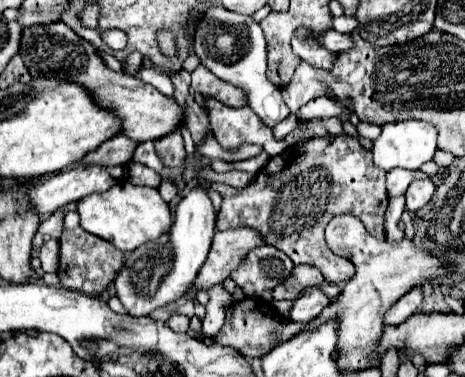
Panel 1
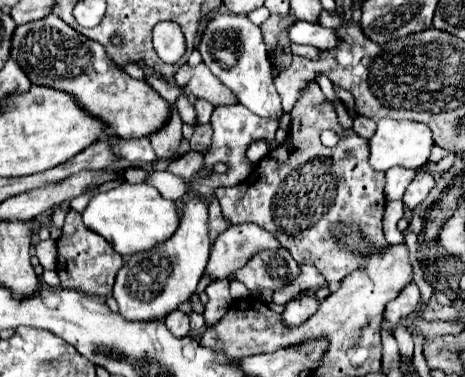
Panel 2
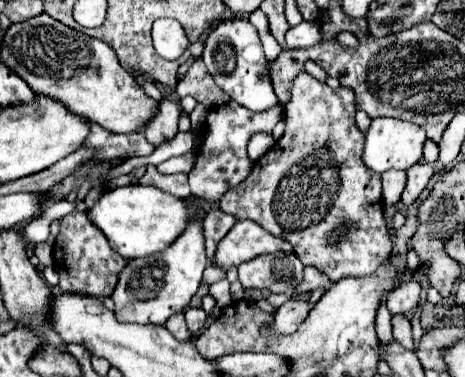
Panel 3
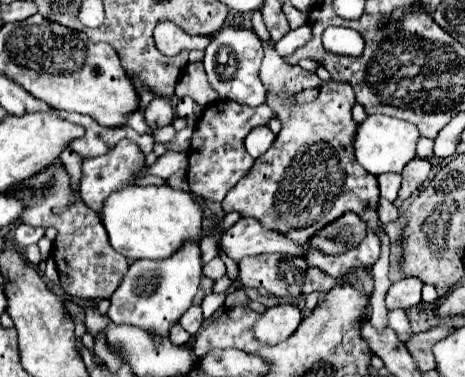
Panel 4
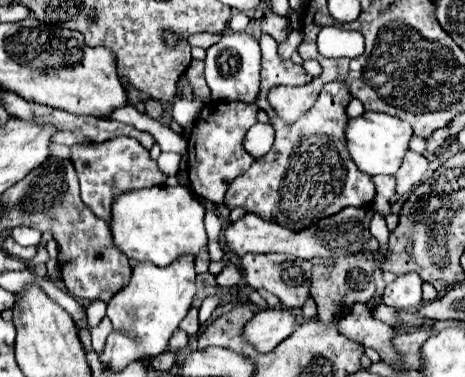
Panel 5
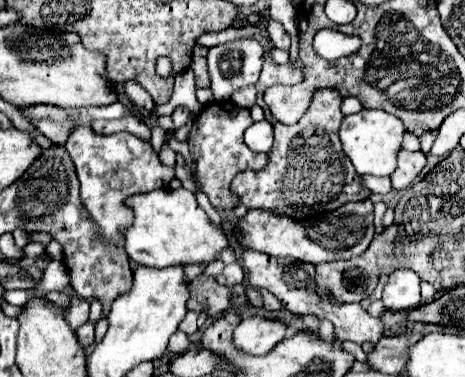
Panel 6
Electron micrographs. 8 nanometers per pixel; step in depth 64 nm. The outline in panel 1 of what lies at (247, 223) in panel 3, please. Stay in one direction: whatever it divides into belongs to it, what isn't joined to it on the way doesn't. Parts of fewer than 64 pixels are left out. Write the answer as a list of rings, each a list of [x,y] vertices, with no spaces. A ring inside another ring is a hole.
[[[232,228],[216,232],[208,260],[198,272],[194,288],[208,290],[214,284],[222,284],[232,270],[240,266],[240,260],[244,260],[244,256],[260,244],[264,244],[264,236],[260,236],[256,228]]]

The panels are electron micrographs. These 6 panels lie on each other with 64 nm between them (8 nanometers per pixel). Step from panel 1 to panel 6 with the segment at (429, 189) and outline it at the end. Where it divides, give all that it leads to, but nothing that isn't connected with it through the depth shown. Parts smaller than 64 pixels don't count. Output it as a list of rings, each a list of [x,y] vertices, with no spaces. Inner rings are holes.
[[[400,150],[398,152],[398,168],[394,170],[394,174],[390,176],[392,180],[392,188],[400,190],[400,188],[408,188],[412,184],[412,180],[420,174],[420,170],[426,164],[426,156],[418,150],[418,152],[408,152],[408,150]]]

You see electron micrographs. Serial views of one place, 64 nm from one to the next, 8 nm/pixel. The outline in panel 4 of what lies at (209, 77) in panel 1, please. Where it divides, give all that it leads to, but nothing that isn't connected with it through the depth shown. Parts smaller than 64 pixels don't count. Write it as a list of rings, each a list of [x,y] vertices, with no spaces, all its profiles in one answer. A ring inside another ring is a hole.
[[[192,62],[186,66],[182,78],[176,84],[176,96],[184,98],[190,96],[200,106],[208,106],[218,100],[218,94],[210,88],[202,62]]]

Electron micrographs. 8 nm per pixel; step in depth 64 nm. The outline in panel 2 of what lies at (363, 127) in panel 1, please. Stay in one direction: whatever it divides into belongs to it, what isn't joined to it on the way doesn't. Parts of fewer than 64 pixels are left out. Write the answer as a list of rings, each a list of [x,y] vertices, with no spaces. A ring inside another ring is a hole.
[[[356,116],[354,118],[354,132],[360,134],[360,136],[364,136],[366,140],[374,134],[374,130],[376,130],[376,122],[374,120],[370,120],[366,116]]]

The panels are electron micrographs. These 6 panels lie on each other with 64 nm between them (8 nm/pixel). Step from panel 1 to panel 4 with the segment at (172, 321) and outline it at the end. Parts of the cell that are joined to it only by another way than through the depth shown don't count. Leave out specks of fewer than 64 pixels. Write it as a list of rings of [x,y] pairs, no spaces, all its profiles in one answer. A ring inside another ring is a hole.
[[[176,324],[176,326],[172,326],[172,330],[170,330],[170,340],[172,340],[172,344],[176,344],[176,346],[184,346],[184,344],[188,344],[190,334],[188,334],[180,324]]]

